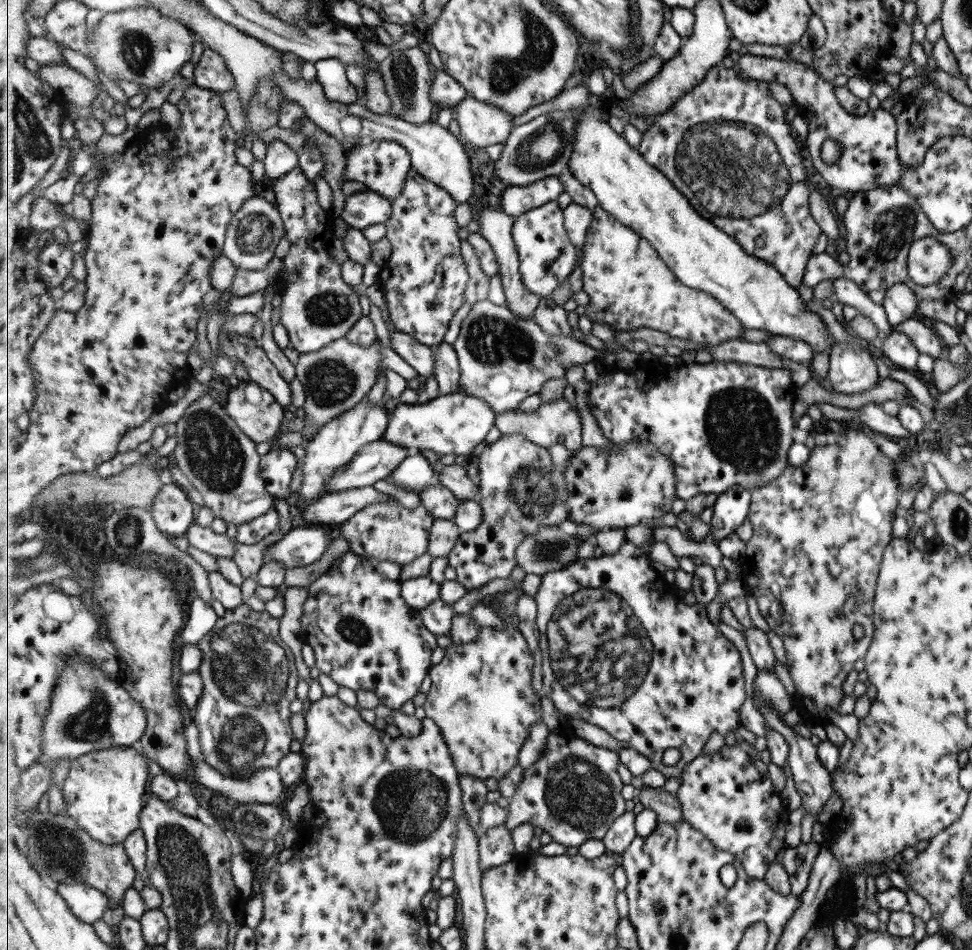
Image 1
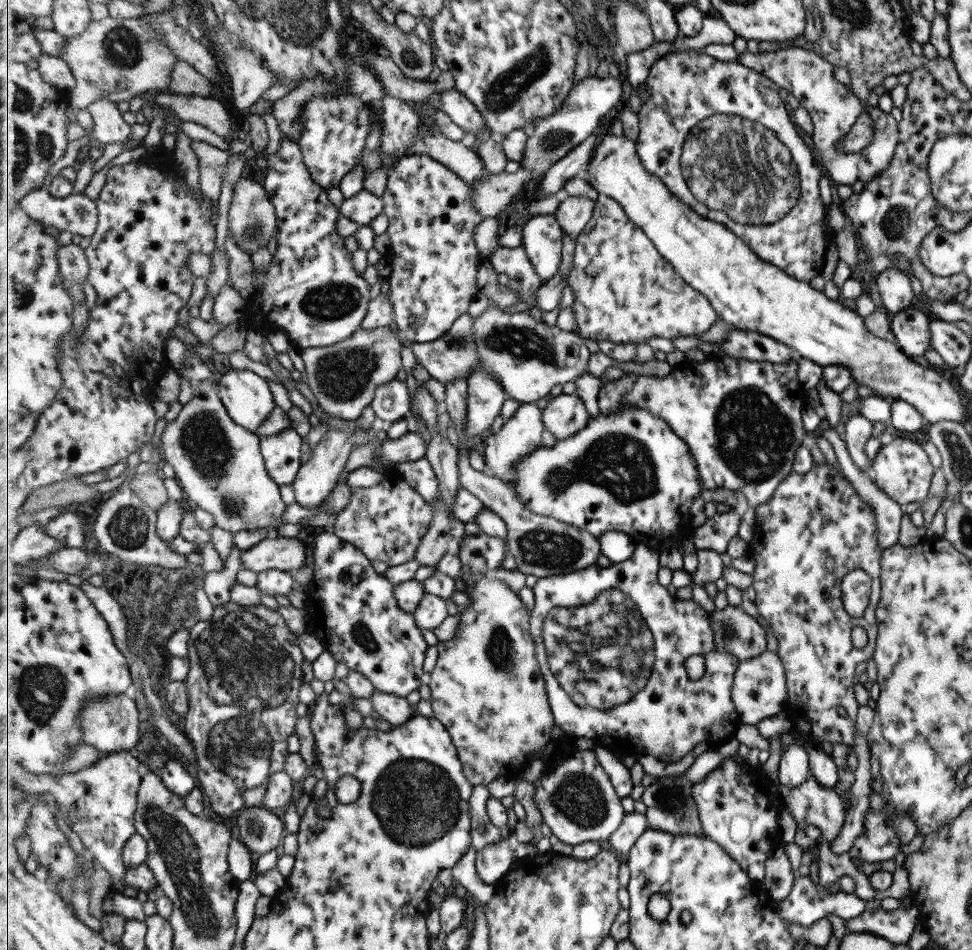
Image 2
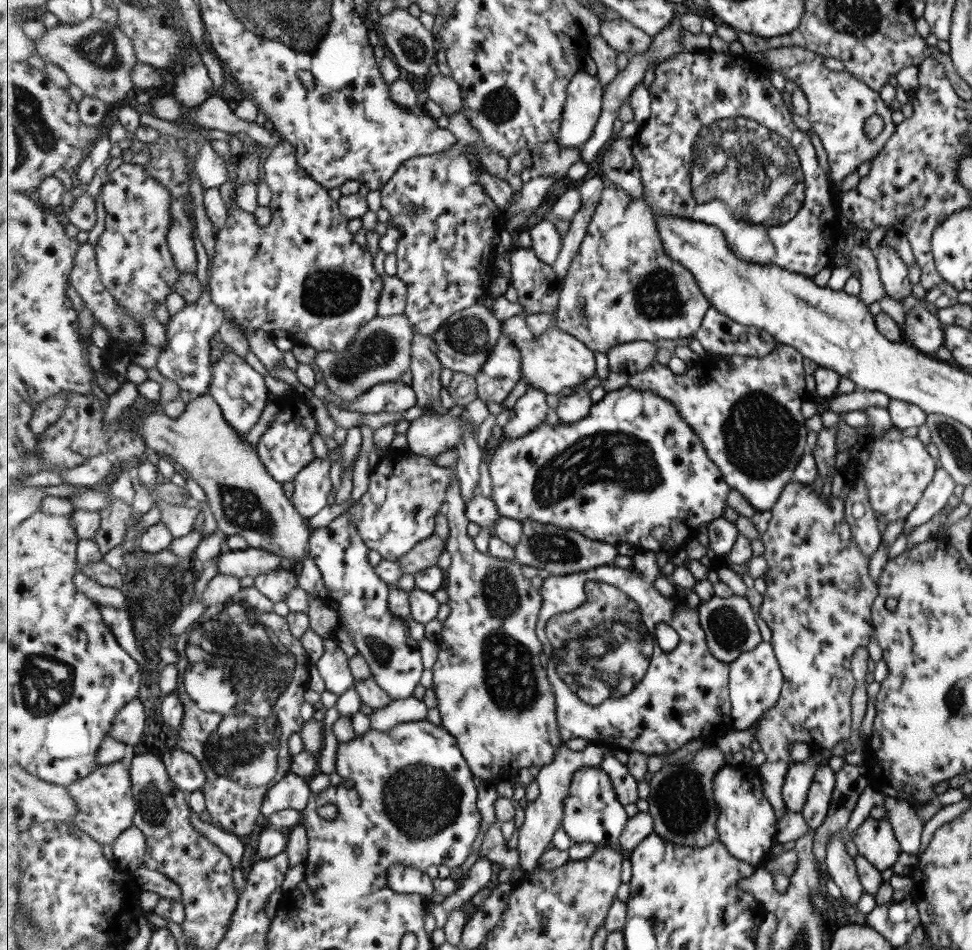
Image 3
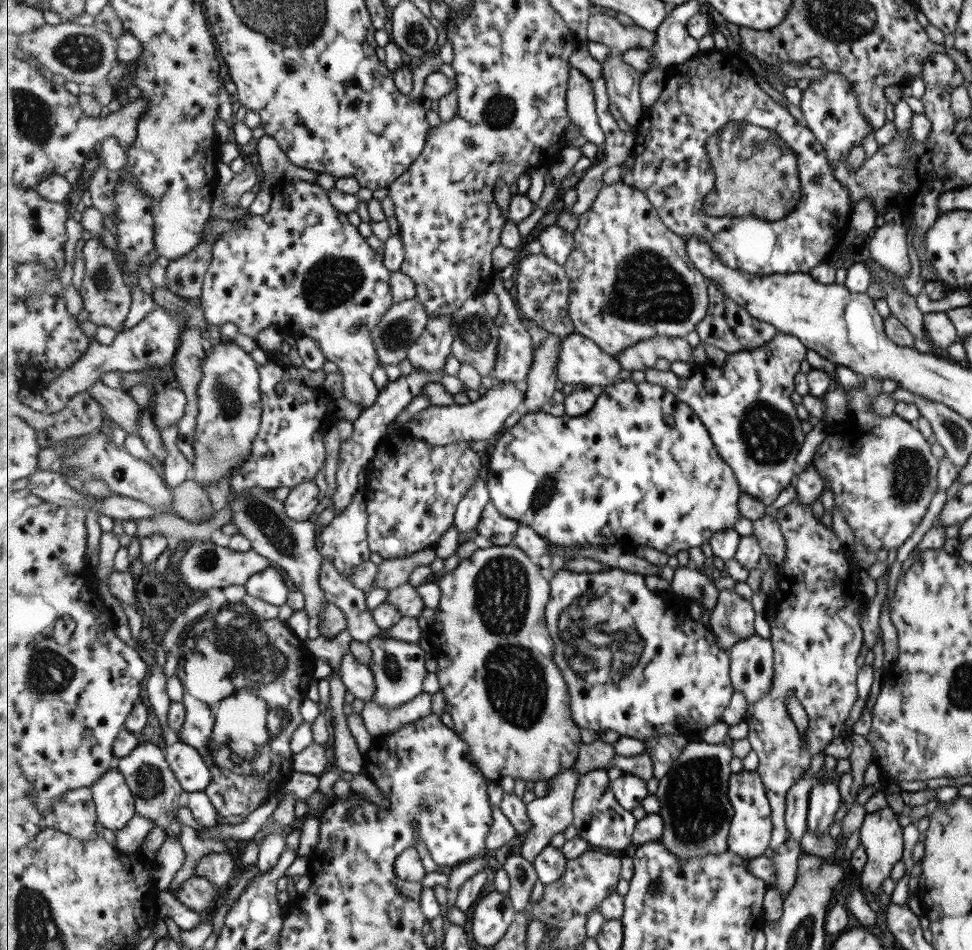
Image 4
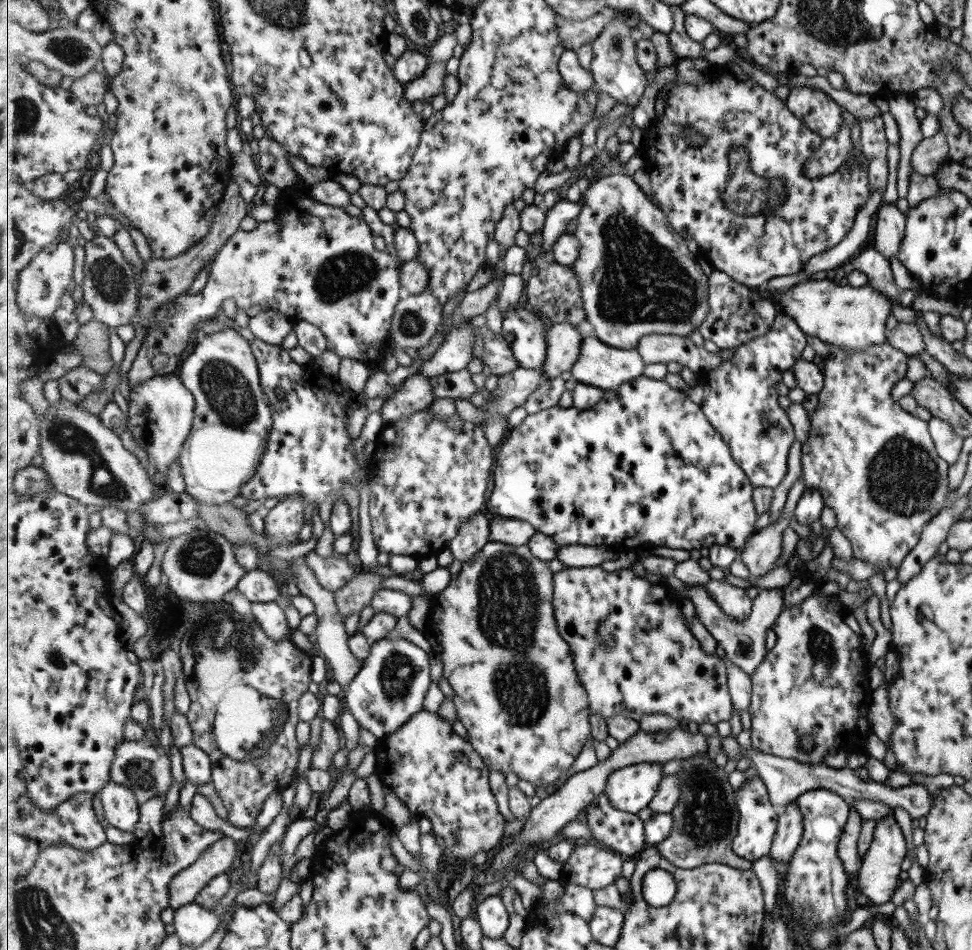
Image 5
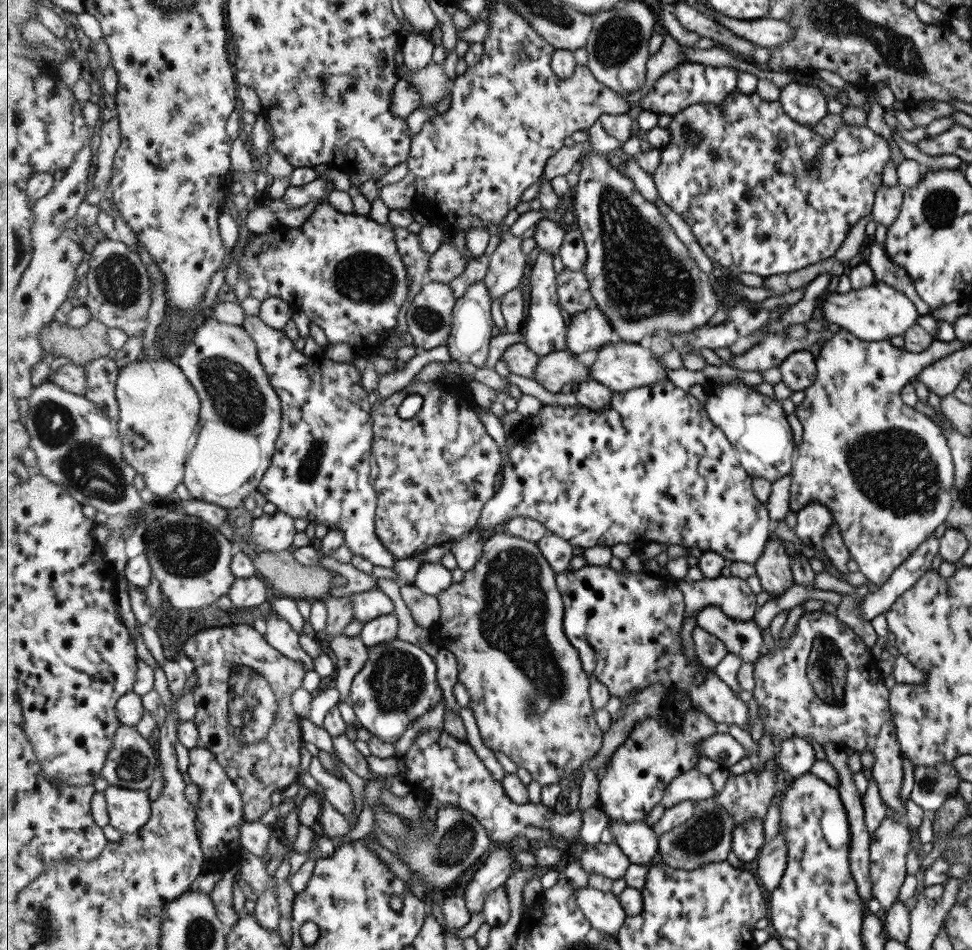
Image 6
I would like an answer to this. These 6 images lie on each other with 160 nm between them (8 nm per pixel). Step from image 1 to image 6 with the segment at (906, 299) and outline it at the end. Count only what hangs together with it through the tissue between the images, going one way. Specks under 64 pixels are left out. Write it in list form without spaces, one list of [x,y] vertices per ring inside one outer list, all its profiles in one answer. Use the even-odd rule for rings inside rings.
[[[879,184],[877,193],[874,195],[869,219],[872,219],[876,224],[883,225],[885,228],[893,224],[902,204],[902,192],[903,188],[900,186],[885,187],[885,185]]]

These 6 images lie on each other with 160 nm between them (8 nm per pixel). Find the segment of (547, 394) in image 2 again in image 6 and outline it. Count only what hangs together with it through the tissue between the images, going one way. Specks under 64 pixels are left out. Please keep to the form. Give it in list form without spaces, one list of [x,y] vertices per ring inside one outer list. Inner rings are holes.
[[[618,340],[601,347],[598,357],[590,366],[590,376],[617,392],[627,392],[644,386],[653,386],[658,382],[669,381],[667,368],[661,365],[661,359],[639,343],[626,343]]]

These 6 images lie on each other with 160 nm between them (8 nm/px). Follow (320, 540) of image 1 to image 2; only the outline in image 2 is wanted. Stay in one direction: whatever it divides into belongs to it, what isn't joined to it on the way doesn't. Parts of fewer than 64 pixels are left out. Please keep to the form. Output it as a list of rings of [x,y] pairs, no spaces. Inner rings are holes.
[[[271,536],[242,553],[242,568],[258,573],[271,569],[298,570],[307,560],[307,550],[309,550],[309,546],[301,540],[297,540],[297,537]]]

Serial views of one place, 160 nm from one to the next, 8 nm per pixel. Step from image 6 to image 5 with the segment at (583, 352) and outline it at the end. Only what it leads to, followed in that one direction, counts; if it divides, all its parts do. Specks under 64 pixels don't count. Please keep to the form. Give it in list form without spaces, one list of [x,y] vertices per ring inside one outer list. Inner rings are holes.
[[[571,323],[550,326],[548,351],[542,366],[548,378],[557,378],[573,368],[579,358],[583,340],[577,327]]]

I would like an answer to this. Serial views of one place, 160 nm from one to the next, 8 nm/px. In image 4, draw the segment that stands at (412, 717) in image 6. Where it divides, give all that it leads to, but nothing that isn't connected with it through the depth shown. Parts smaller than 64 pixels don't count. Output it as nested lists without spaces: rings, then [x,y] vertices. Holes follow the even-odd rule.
[[[381,635],[373,638],[368,642],[370,649],[373,651],[373,658],[369,666],[375,676],[375,695],[369,702],[377,702],[381,708],[393,710],[393,708],[401,708],[403,704],[411,702],[413,698],[417,698],[423,693],[423,682],[427,678],[427,668],[425,662],[429,654],[421,648],[420,644],[397,640],[389,635]]]

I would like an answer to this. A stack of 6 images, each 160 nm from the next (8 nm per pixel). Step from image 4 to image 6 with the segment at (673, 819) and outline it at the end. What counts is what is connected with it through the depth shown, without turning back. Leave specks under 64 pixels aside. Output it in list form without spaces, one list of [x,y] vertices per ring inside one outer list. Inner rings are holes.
[[[717,794],[711,798],[700,797],[697,801],[697,810],[695,810],[695,816],[687,819],[687,822],[680,824],[677,828],[671,830],[667,834],[660,837],[660,860],[668,863],[669,866],[679,870],[697,870],[702,866],[727,861],[729,853],[733,848],[734,832],[736,829],[736,820],[733,814],[728,810],[725,810],[725,806],[719,804],[717,800]]]

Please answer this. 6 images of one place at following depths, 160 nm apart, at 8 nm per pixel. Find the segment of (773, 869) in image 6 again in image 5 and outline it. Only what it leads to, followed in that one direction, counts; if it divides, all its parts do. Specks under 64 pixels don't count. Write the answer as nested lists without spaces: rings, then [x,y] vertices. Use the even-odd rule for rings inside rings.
[[[789,802],[780,812],[781,817],[777,821],[772,850],[767,854],[778,868],[789,862],[802,835],[801,814],[795,802]]]

